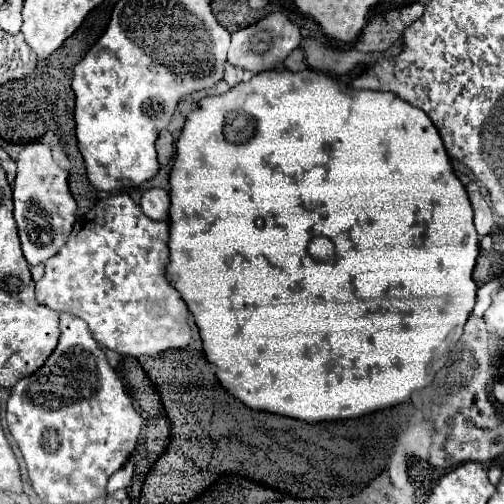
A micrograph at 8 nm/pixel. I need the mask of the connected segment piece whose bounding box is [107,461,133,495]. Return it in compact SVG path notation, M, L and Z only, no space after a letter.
M129 461L127 465L123 465L107 483L107 493L113 495L117 489L127 489L131 485L131 477L133 477L133 463Z

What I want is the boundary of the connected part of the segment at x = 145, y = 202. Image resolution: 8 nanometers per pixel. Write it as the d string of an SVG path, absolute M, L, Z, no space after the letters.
M149 189L141 197L143 213L153 221L169 221L171 199L163 189Z

